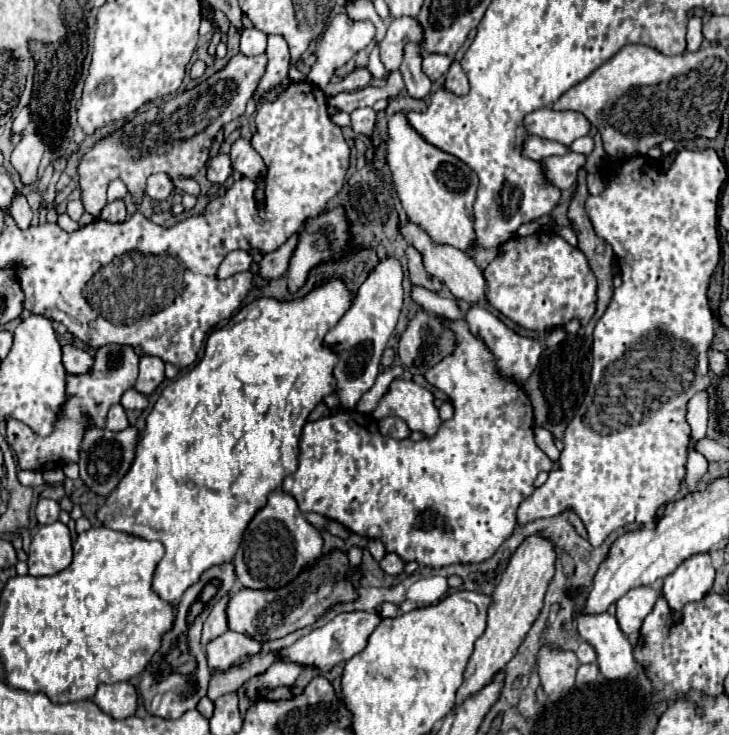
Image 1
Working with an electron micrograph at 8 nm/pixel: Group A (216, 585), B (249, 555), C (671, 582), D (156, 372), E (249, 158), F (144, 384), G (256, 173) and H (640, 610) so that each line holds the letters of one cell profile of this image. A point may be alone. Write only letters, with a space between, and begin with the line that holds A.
A
B
C
D F
E G
H

